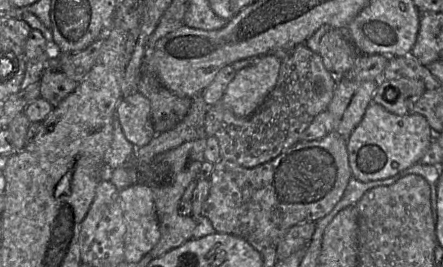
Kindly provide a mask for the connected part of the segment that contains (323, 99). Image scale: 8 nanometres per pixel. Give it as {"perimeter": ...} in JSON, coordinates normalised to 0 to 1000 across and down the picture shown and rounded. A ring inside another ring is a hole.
{"perimeter":[[[673,165],[634,221],[628,300],[616,337],[587,401],[558,438],[530,431],[497,378],[472,401],[463,434],[463,509],[481,509],[497,543],[497,588],[555,629],[603,610],[675,528],[679,502],[698,476],[709,442],[734,416],[752,363],[758,288],[731,247],[720,202],[688,165]]]}

